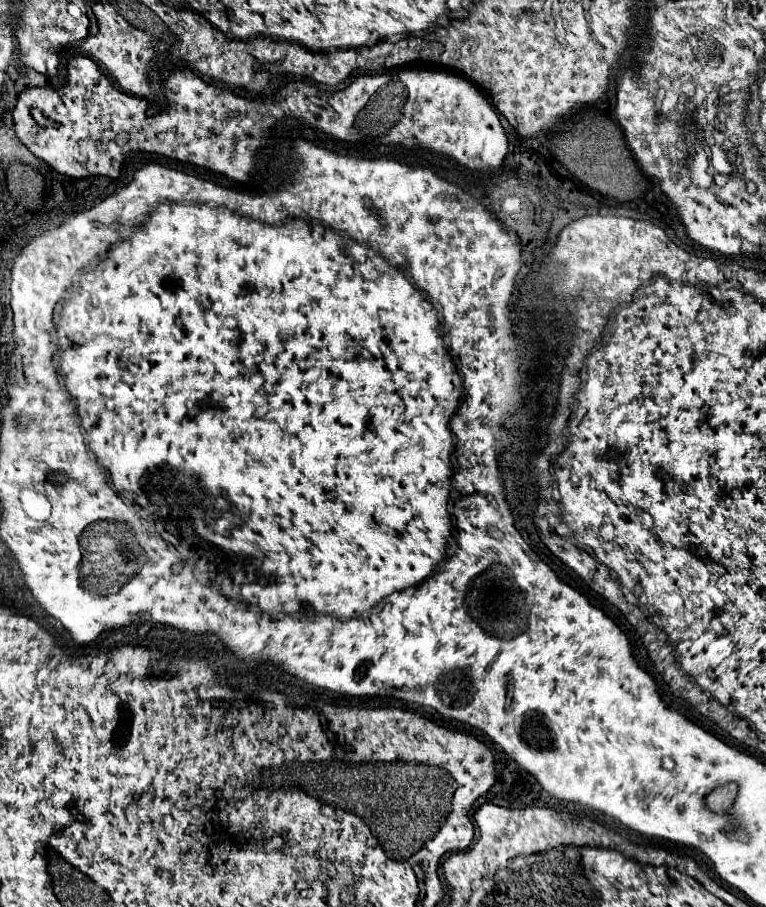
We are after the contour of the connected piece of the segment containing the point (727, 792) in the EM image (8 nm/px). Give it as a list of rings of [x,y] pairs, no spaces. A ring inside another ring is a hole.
[[[726,783],[722,787],[716,787],[706,797],[706,805],[708,805],[708,809],[712,809],[718,815],[728,815],[736,797],[738,797],[738,785],[736,783]]]

